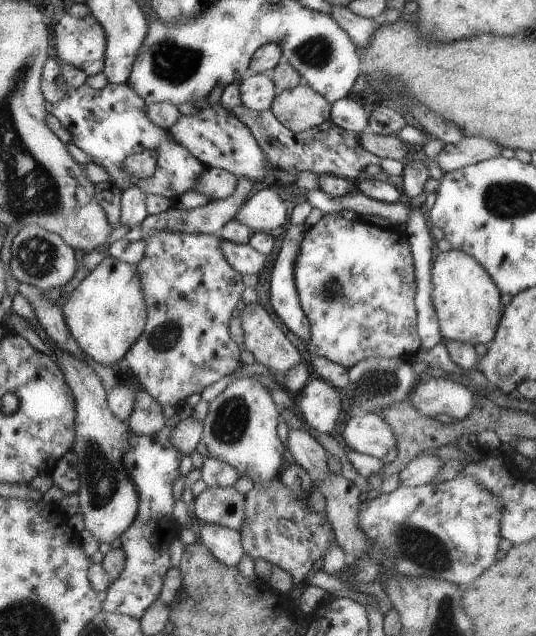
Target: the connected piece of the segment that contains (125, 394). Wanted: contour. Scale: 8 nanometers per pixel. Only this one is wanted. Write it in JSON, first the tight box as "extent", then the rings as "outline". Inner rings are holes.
{"extent":[90,359,141,421],"outline":[[[123,359],[110,366],[90,363],[90,369],[100,379],[110,412],[120,421],[128,420],[133,411],[136,391],[141,388],[134,371],[130,371]]]}

